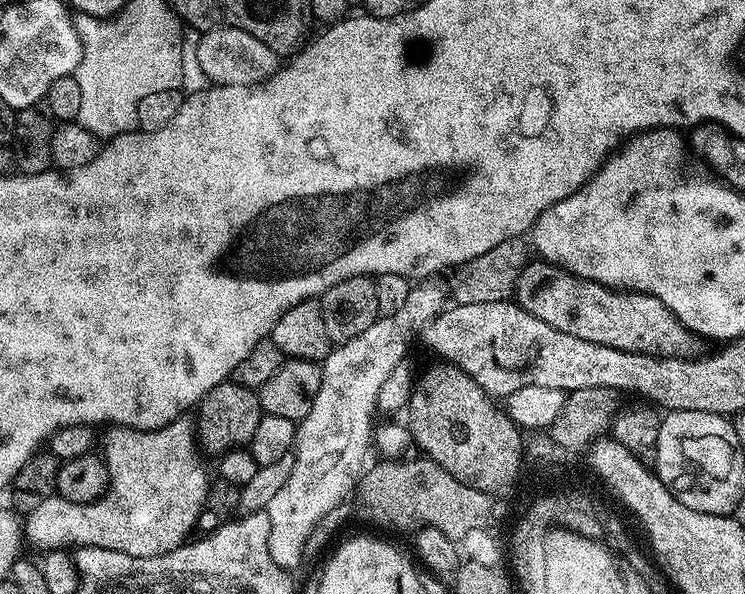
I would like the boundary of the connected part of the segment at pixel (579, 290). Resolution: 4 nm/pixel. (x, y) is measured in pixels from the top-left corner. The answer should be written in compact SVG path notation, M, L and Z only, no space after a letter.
M529 262L516 283L514 300L521 308L534 314L534 318L542 318L542 322L554 326L554 330L562 330L562 334L574 334L574 338L586 338L586 342L598 342L602 346L614 346L614 350L666 358L688 358L695 353L692 351L698 341L696 332L689 329L662 301L649 292L625 292L599 280L582 280L555 264Z

